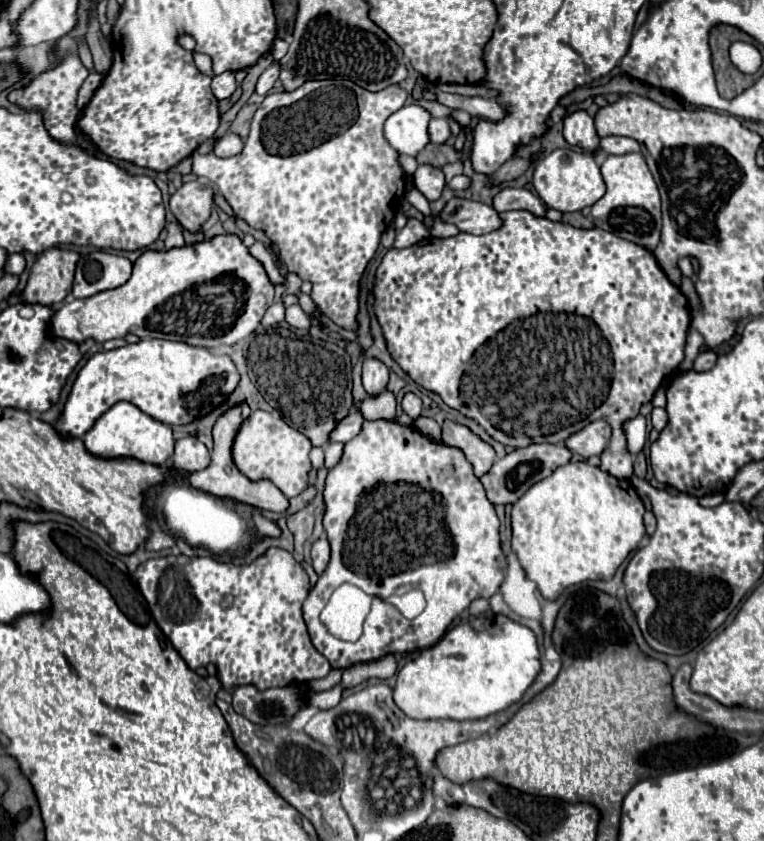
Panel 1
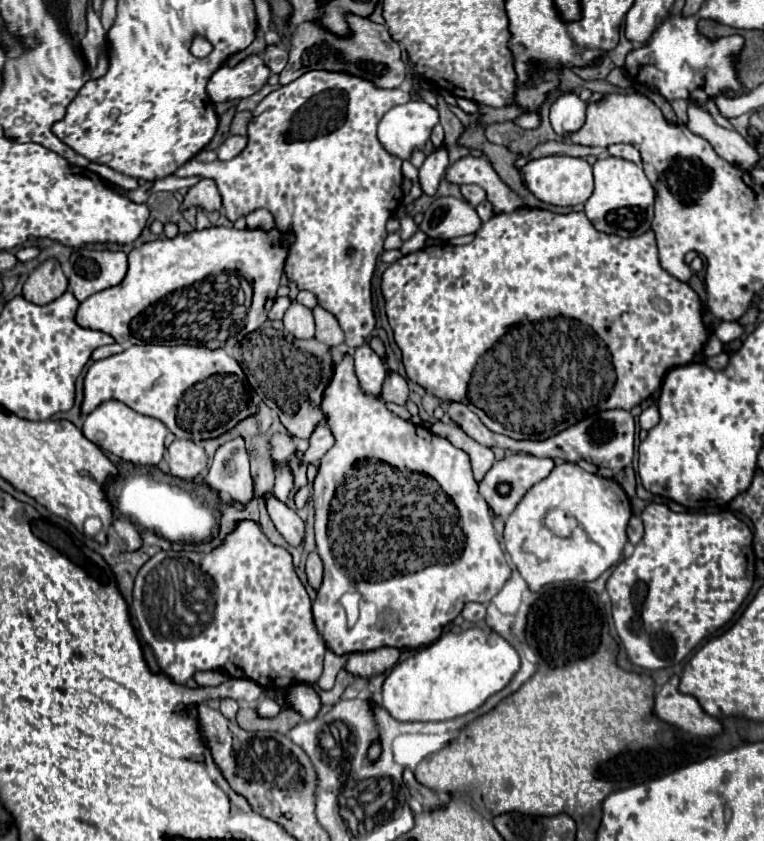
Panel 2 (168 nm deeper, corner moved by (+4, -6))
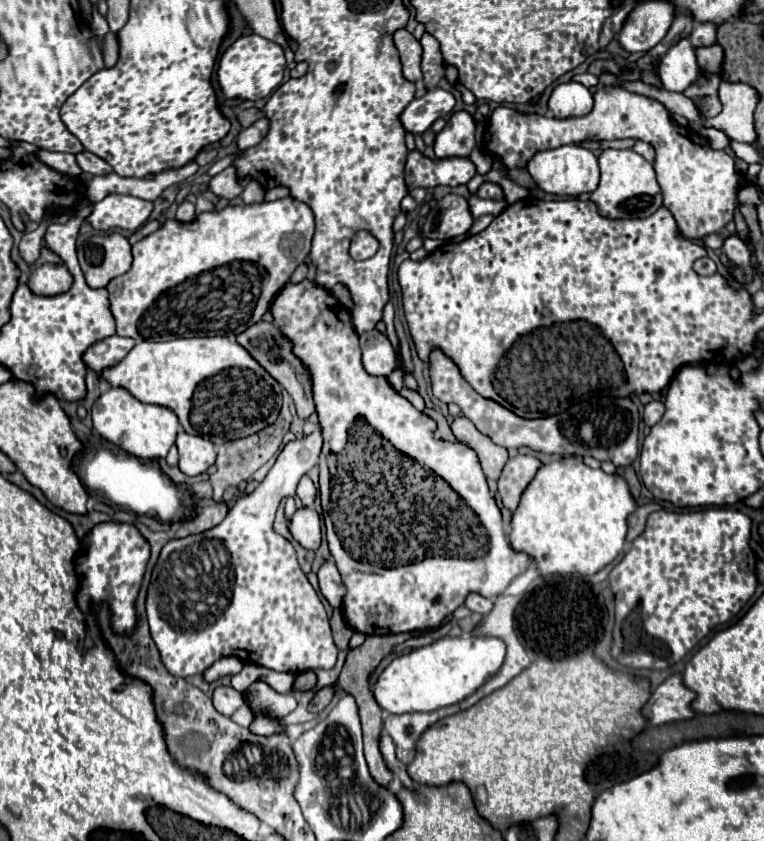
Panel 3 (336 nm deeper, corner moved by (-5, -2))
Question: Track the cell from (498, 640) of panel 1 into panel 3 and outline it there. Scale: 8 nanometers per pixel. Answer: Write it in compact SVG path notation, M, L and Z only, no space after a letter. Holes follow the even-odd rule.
M440 638L428 646L420 646L408 654L394 658L374 684L374 698L384 712L432 712L450 704L458 704L476 692L504 662L506 646L498 638Z

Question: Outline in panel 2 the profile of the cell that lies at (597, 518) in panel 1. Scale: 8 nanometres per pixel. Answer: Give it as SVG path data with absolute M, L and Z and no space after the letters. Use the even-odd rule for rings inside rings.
M563 462L529 490L505 520L505 550L533 592L553 582L593 582L621 560L629 518L629 498L615 480Z

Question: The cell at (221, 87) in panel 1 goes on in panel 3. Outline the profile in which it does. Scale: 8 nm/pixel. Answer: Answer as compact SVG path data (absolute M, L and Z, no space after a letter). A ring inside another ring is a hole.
M258 34L240 36L234 44L230 44L218 62L218 84L226 98L242 98L242 100L260 100L270 96L282 82L286 68L284 48L280 44L266 40Z

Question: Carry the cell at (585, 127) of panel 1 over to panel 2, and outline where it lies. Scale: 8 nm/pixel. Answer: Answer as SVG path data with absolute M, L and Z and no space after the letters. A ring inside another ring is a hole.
M563 94L551 104L551 124L559 136L571 136L585 124L585 108L587 104L581 102L575 94Z

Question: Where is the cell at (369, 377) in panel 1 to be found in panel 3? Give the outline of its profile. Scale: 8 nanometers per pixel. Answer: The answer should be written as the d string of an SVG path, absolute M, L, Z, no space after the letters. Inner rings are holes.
M376 328L372 332L364 332L360 334L360 346L362 346L362 364L368 374L388 376L396 368L396 354L386 334L378 332Z

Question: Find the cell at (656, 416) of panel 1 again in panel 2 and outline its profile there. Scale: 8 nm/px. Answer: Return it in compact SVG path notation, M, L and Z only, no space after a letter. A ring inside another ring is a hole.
M649 406L639 416L639 426L643 430L651 430L655 424L659 424L659 410L657 410L657 406Z

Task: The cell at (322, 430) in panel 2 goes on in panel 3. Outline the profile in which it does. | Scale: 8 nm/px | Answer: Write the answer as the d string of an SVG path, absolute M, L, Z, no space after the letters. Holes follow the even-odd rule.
M320 430L290 440L288 444L284 444L276 458L276 464L258 484L258 488L252 494L240 498L218 526L202 534L170 540L162 548L152 572L146 612L150 622L150 634L170 674L188 678L192 674L204 672L216 660L230 654L240 656L242 662L294 674L316 668L332 668L336 664L338 648L332 642L328 614L306 574L300 570L294 546L272 530L274 514L280 500L296 492L298 480L318 464L320 450Z

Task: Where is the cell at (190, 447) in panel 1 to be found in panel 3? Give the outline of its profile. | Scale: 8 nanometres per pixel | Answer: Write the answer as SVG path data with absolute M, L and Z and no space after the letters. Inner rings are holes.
M180 432L176 438L176 446L180 452L178 466L188 476L198 476L216 462L216 448L208 438Z

